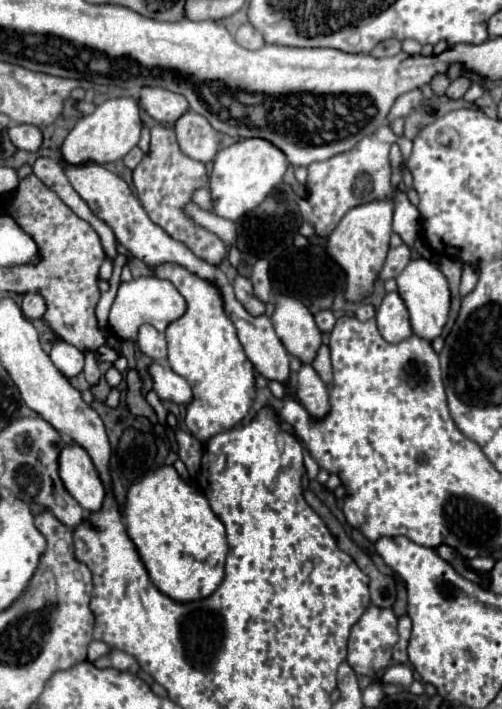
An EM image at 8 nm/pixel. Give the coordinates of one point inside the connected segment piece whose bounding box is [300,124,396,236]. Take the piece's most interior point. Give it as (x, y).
(362, 174)

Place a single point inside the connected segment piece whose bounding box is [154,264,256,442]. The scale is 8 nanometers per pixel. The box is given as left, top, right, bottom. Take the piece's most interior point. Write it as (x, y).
(203, 347)

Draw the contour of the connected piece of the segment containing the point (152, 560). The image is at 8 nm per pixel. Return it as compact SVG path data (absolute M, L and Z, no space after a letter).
M162 466L148 474L144 480L129 486L123 512L126 532L134 542L140 560L144 562L150 582L174 602L196 602L208 598L224 580L224 562L228 554L228 542L224 524L212 512L208 500L190 484L186 484L172 466Z

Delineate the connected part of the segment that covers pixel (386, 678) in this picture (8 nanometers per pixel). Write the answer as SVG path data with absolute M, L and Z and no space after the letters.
M394 664L394 666L390 666L390 668L384 672L384 676L382 676L382 682L384 682L384 684L402 684L404 688L408 688L408 686L412 684L412 680L414 680L412 670L410 670L408 666L404 666L404 664Z

